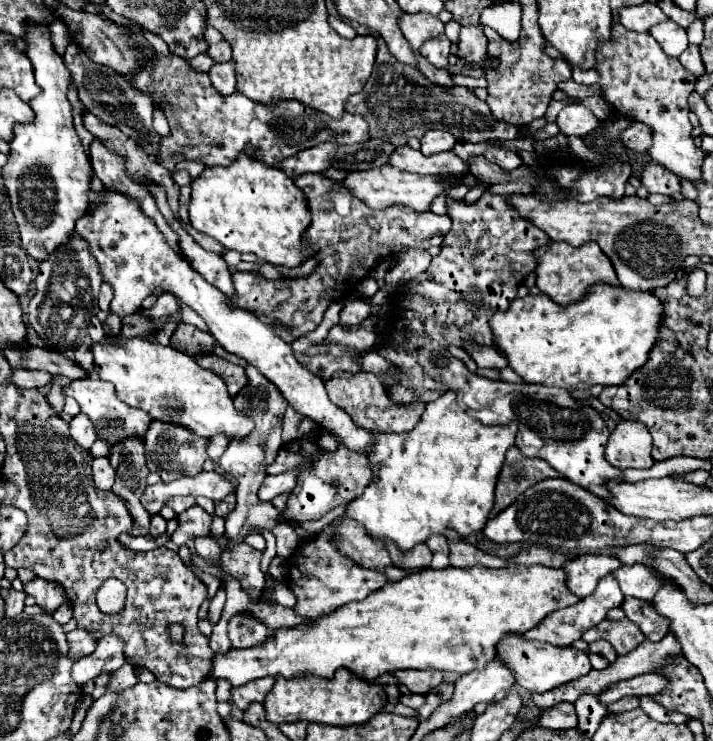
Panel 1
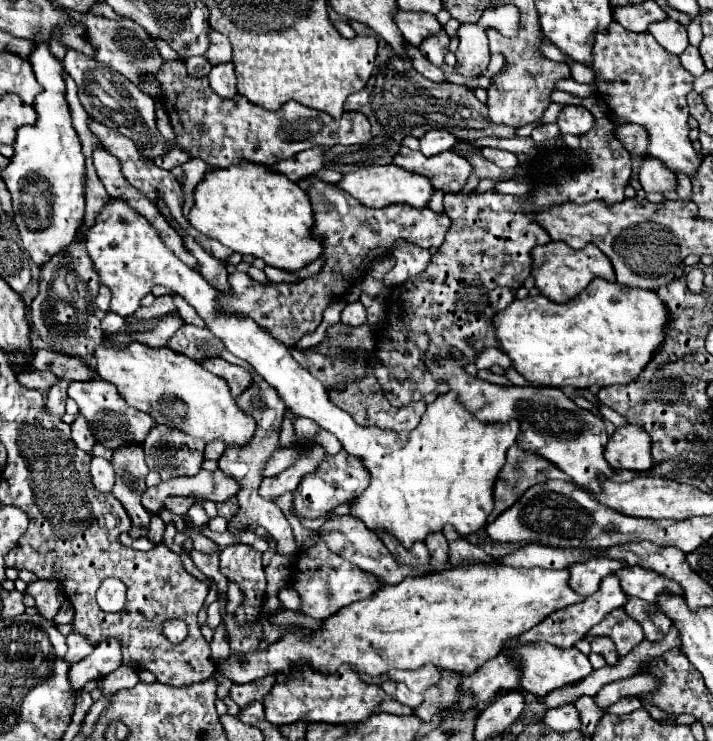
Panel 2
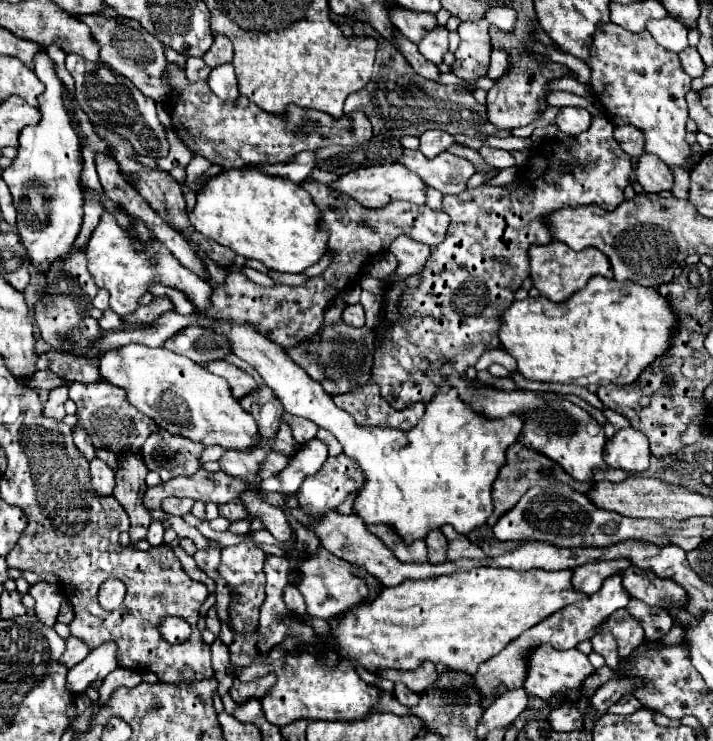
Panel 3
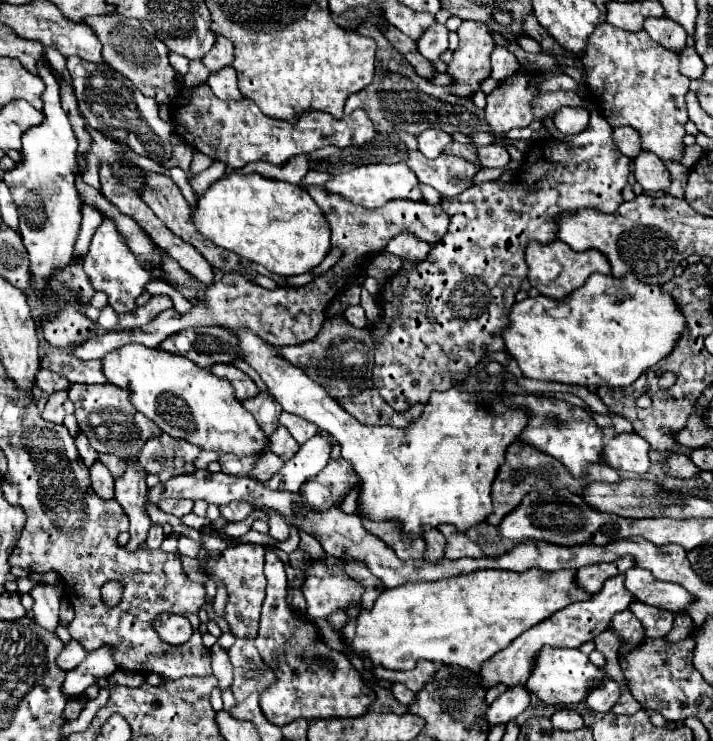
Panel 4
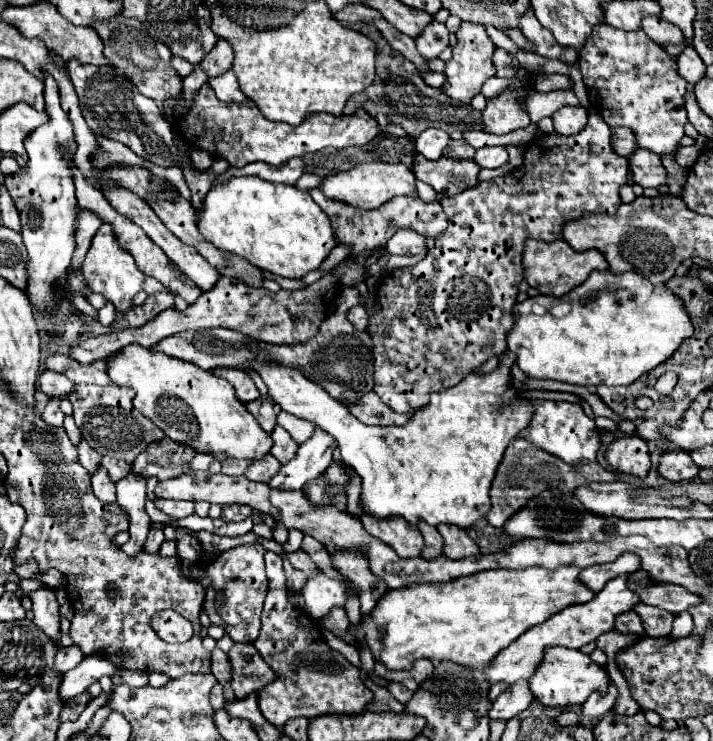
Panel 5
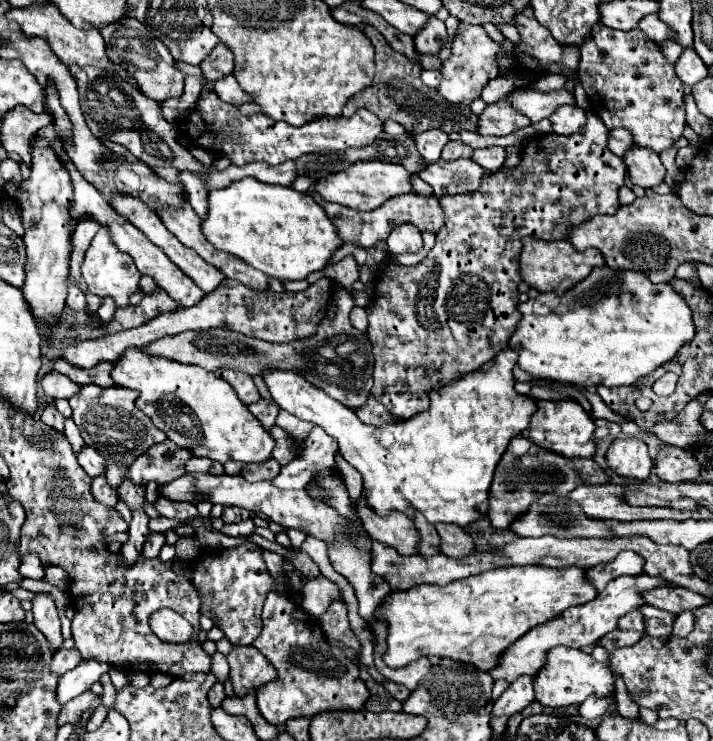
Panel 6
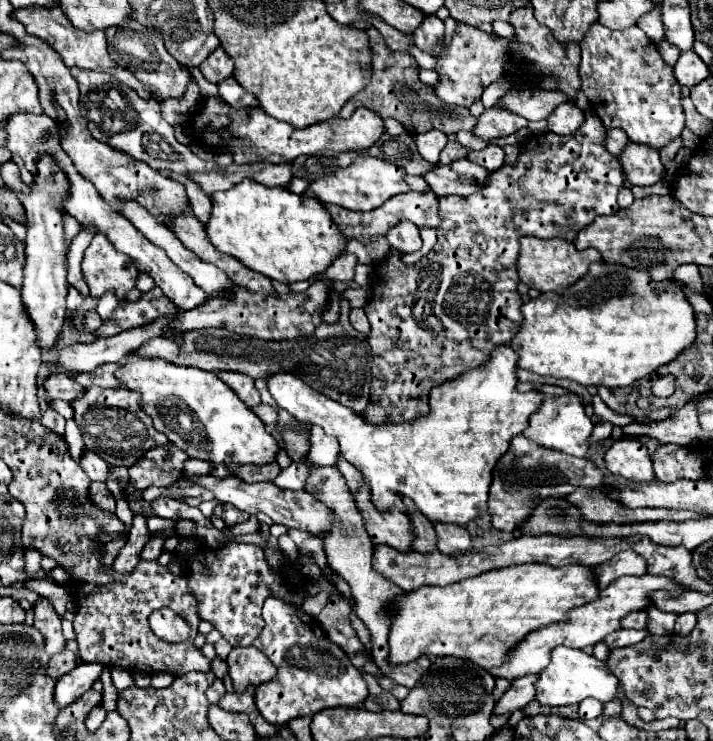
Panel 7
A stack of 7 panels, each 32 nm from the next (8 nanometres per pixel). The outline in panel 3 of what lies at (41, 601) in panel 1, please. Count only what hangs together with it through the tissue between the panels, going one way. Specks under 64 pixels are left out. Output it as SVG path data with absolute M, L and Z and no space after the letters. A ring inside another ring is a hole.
M48 582L32 584L30 596L36 600L36 606L34 606L36 618L44 626L50 626L52 628L56 624L56 616L58 616L58 610L60 610L60 602L64 600L62 584L48 584Z

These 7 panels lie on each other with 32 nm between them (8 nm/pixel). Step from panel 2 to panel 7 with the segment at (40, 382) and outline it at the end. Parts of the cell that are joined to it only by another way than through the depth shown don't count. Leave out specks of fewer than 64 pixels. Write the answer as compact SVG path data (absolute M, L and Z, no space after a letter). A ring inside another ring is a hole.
M66 374L46 378L44 386L46 386L48 398L60 398L60 400L66 400L66 402L72 402L72 400L76 400L84 394L84 386L80 386L76 380L72 380Z

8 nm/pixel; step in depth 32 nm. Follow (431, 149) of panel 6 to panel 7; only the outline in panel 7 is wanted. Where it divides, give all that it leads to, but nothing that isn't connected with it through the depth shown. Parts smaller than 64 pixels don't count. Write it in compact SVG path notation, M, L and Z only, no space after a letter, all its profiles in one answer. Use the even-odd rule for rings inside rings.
M428 130L428 132L416 136L416 146L424 160L438 162L438 154L446 146L446 134L442 134L440 130Z

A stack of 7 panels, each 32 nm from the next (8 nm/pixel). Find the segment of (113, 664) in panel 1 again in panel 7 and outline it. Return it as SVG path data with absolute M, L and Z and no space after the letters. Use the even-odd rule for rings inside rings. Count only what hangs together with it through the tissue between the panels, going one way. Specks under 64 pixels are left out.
M78 664L72 672L64 674L60 680L56 680L54 688L54 700L60 708L66 708L76 700L76 696L84 694L86 690L92 688L94 680L100 678L102 664Z

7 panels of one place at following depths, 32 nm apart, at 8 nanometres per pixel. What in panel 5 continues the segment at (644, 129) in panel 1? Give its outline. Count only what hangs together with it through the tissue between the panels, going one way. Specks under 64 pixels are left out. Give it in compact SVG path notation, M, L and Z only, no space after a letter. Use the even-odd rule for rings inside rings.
M628 128L612 130L612 150L620 156L630 156L636 150L636 138Z

